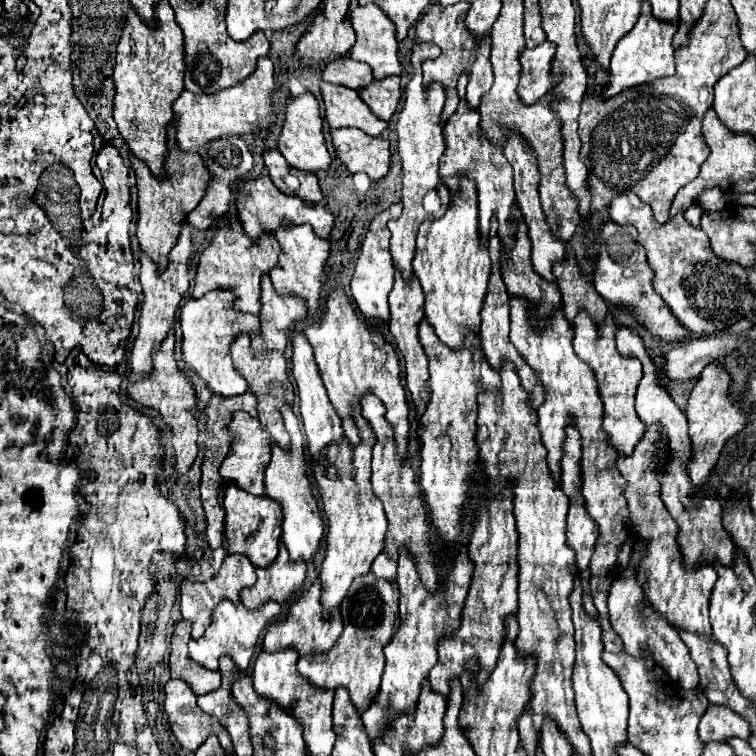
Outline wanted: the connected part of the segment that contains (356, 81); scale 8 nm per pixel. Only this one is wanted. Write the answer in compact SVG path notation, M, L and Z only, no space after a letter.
M336 59L324 67L322 79L328 83L340 83L352 89L362 89L372 83L374 75L370 71L370 65L366 63L352 59Z

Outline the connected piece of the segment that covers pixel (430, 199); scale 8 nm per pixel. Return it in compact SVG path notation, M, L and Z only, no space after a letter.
M416 43L412 47L412 65L414 65L414 77L406 87L406 99L404 109L398 117L398 151L402 157L402 217L396 221L390 221L388 227L392 231L392 243L390 243L390 255L394 259L394 267L400 269L404 279L412 279L412 259L416 251L416 233L418 227L426 221L426 218L438 219L444 215L450 203L450 191L440 179L440 159L446 151L446 143L442 137L442 127L438 125L442 105L444 105L444 89L442 85L434 83L424 91L422 85L422 69L420 63L424 59L434 59L440 55L440 49L432 43Z

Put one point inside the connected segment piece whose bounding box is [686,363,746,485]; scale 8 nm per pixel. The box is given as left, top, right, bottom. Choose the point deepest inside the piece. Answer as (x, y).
(712, 416)

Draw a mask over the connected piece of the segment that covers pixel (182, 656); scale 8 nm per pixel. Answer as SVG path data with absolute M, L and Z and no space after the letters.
M180 621L174 629L170 651L170 675L174 679L184 679L196 695L204 695L220 687L220 671L210 671L190 659L190 629L190 621Z

